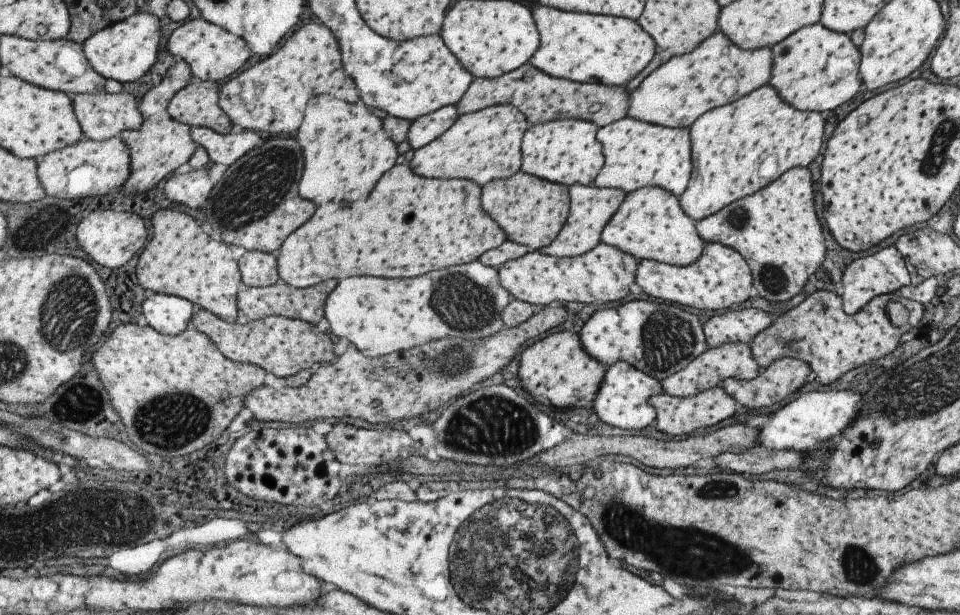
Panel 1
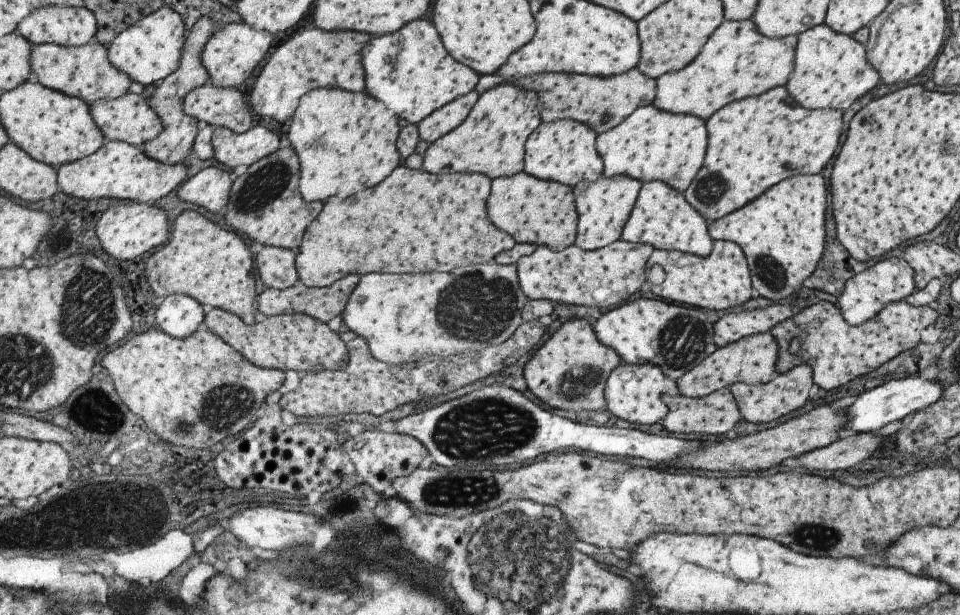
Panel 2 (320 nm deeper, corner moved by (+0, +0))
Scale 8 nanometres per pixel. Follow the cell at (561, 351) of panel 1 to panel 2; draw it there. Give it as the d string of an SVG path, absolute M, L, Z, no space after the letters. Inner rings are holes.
M568 319L563 322L527 360L523 366L523 378L532 396L547 404L550 409L571 412L603 411L603 388L607 376L621 364L619 356L597 342L592 326L585 319Z

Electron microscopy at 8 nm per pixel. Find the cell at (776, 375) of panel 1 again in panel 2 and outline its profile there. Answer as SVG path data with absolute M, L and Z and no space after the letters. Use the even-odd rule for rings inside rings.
M800 365L785 373L775 373L773 378L765 384L749 386L739 382L731 384L728 389L734 398L742 420L753 422L753 424L765 424L765 422L773 422L773 420L801 408L808 399L807 394L813 383L811 368L807 365Z

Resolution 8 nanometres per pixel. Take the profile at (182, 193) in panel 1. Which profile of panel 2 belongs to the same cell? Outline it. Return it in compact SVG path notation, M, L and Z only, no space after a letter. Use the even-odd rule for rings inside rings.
M210 166L191 176L179 186L177 197L181 201L203 207L211 213L222 213L227 205L234 175L217 166Z

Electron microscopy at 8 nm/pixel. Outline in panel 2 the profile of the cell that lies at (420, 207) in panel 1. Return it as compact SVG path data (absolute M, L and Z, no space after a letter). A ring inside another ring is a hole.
M397 166L379 186L363 190L351 198L329 198L314 222L307 226L294 254L298 282L305 287L327 287L345 274L365 272L449 272L455 266L489 263L499 252L516 244L511 236L499 231L485 214L490 179L483 174L427 174Z

